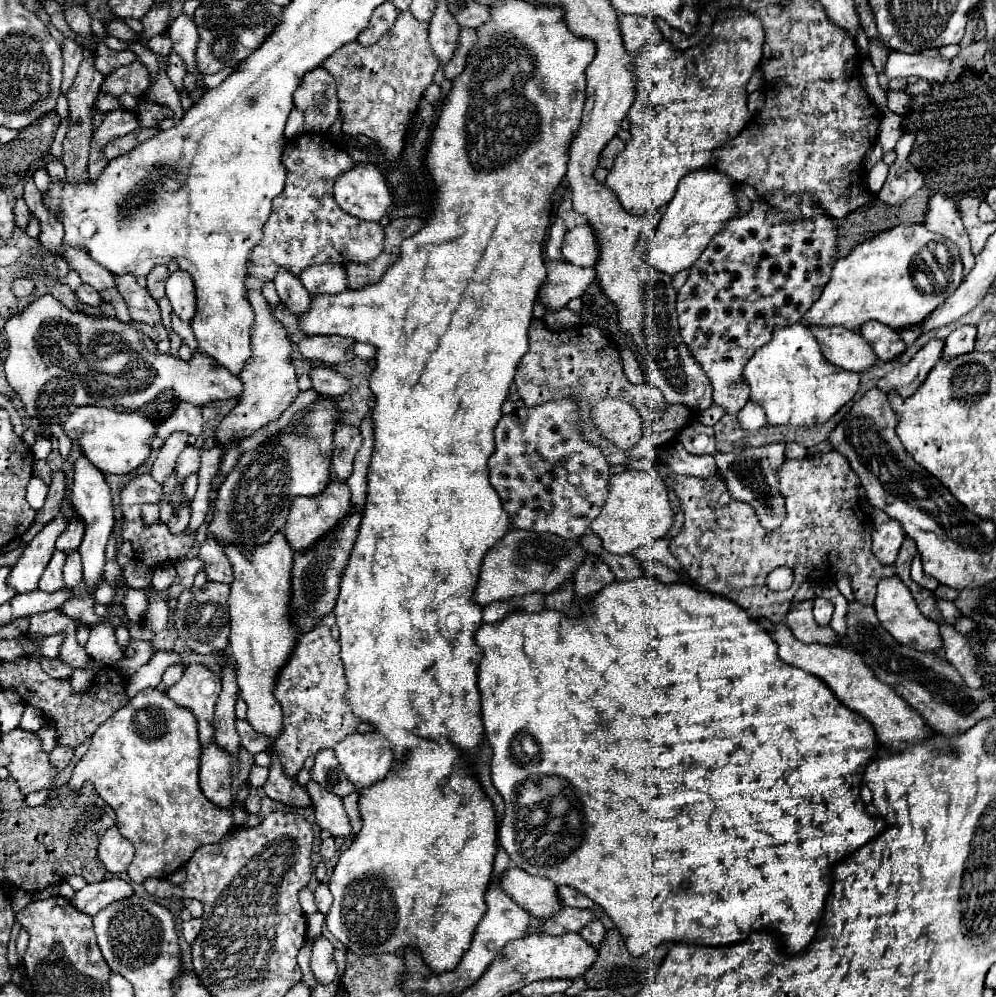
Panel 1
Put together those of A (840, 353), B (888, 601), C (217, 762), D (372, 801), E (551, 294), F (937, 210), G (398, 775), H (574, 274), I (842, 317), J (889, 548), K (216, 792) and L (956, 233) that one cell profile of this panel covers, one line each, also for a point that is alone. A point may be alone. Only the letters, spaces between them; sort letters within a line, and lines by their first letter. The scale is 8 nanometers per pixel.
A
B
C K
D G
E H
F L
I
J

